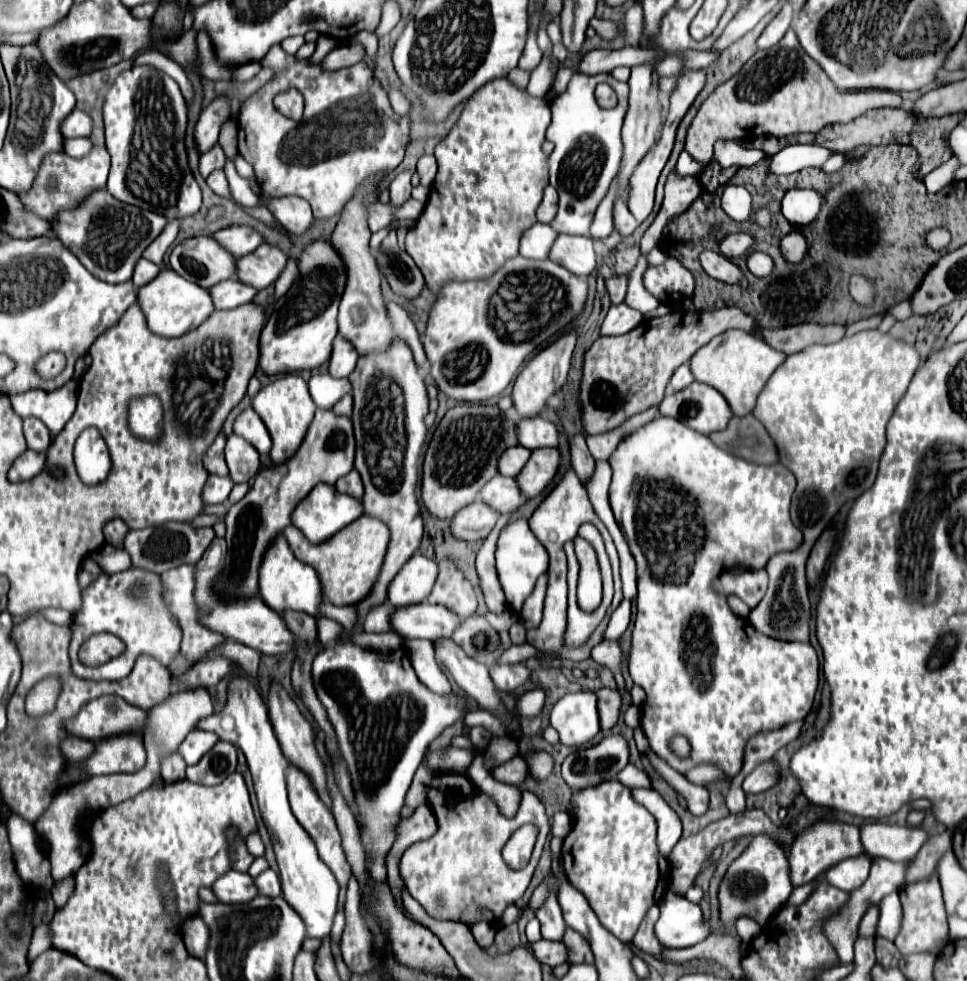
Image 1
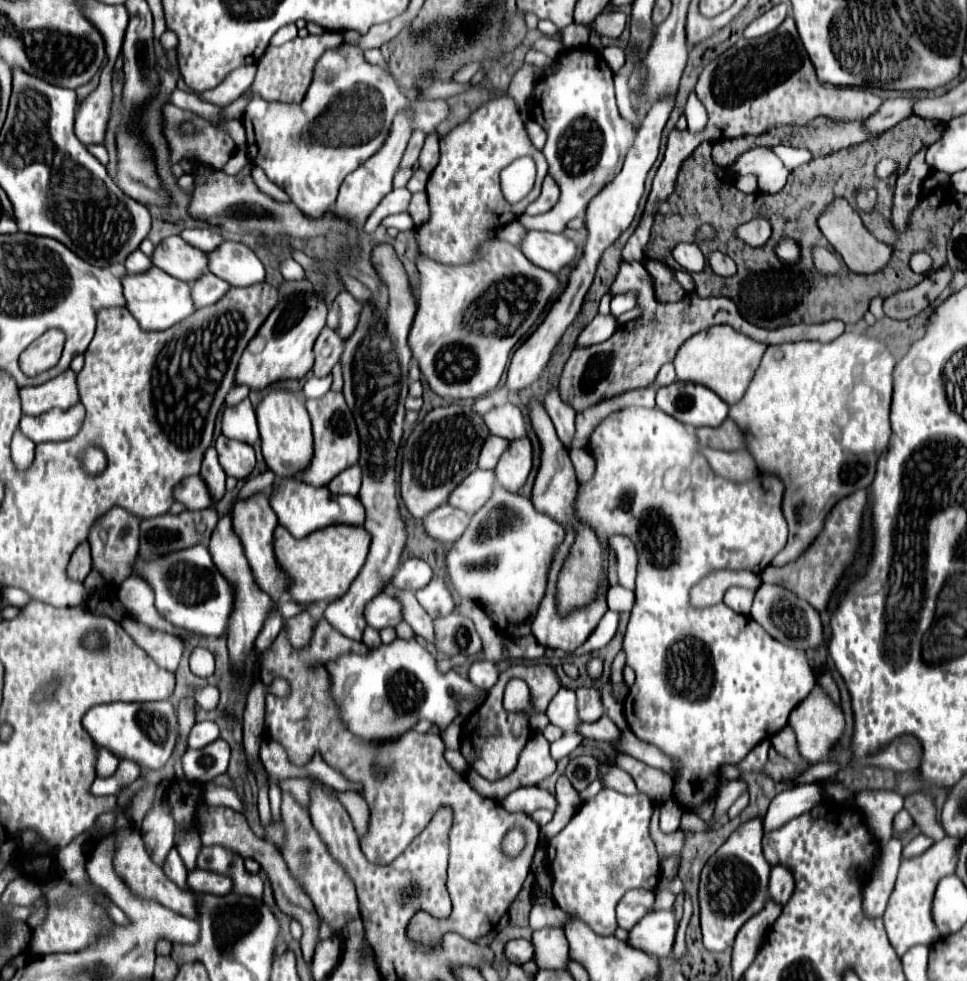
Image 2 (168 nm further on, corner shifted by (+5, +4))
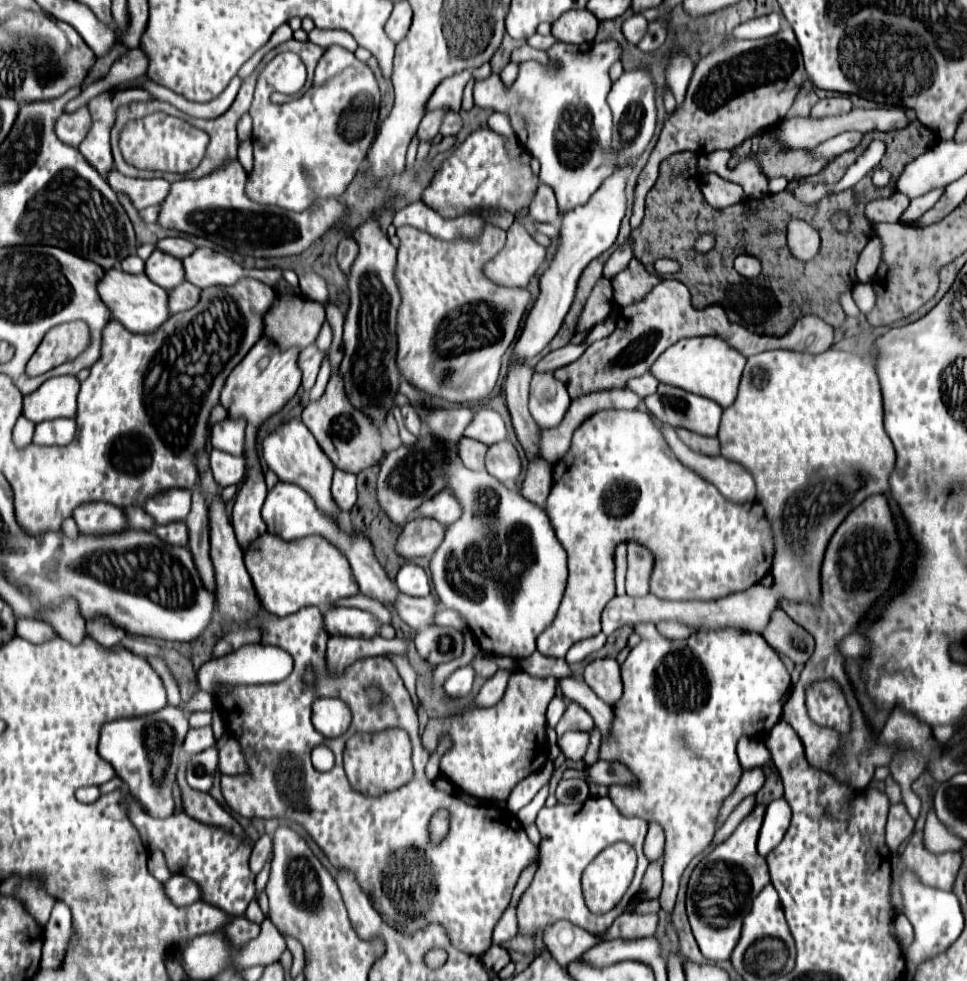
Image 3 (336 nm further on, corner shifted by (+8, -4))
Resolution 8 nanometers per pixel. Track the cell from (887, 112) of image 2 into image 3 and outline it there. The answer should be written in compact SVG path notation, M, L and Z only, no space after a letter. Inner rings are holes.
M859 131L839 133L837 137L833 137L833 139L821 143L821 145L817 145L815 149L811 149L811 157L813 159L827 159L827 161L831 161L833 157L837 157L837 155L841 155L841 153L857 147L861 143L861 137L863 137L863 133L859 133Z

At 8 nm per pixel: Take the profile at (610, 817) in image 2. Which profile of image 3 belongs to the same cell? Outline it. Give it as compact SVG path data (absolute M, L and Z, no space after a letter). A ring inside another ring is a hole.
M589 797L585 805L581 805L577 811L573 805L555 805L555 807L543 807L537 815L537 827L541 831L541 863L539 869L531 881L531 885L525 889L517 903L517 925L519 933L523 935L535 935L543 933L543 927L549 927L561 919L567 919L569 923L587 929L589 933L601 933L605 931L615 917L619 917L625 907L631 903L631 899L639 893L643 873L649 865L649 861L643 855L643 841L647 835L647 823L643 819L627 819L623 817L617 807L611 803L609 797ZM617 839L629 843L637 851L637 869L635 869L635 881L629 885L627 893L619 901L617 907L613 907L605 915L593 915L581 893L581 873L583 869L609 845L613 845Z

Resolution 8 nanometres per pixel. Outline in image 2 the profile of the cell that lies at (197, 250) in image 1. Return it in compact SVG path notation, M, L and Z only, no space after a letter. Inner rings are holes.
M180 235L166 237L152 255L152 263L180 281L194 283L208 273L208 253L192 247Z

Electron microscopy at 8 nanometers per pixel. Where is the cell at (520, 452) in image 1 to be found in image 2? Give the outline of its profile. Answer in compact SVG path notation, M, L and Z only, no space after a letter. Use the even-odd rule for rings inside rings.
M488 437L484 447L482 447L482 453L480 453L480 459L478 459L478 465L480 469L496 469L496 463L500 461L500 455L508 449L508 439L500 439L500 437Z

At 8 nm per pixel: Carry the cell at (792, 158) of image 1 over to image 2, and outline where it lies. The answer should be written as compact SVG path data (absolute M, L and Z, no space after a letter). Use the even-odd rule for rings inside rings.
M756 175L738 177L738 179L736 179L736 187L738 187L742 193L752 193L752 191L758 189L758 179L756 179Z

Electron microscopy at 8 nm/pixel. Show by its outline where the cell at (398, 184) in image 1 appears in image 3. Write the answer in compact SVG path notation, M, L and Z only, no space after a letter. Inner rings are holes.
M445 107L437 109L437 111L427 111L425 119L421 119L419 123L419 139L433 139L439 133L441 127L441 119L445 117Z

